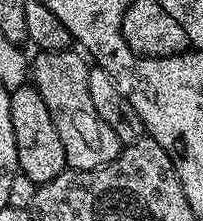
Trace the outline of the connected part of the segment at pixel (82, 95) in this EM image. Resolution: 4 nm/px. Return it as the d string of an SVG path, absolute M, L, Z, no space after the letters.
M73 49L35 53L35 58L32 58L32 85L40 92L44 104L48 104L52 124L56 124L56 132L60 132L67 167L71 170L95 170L118 159L123 145L116 132L112 132L112 128L108 128L108 124L96 116L92 95L88 92L91 67L81 53L74 53Z

